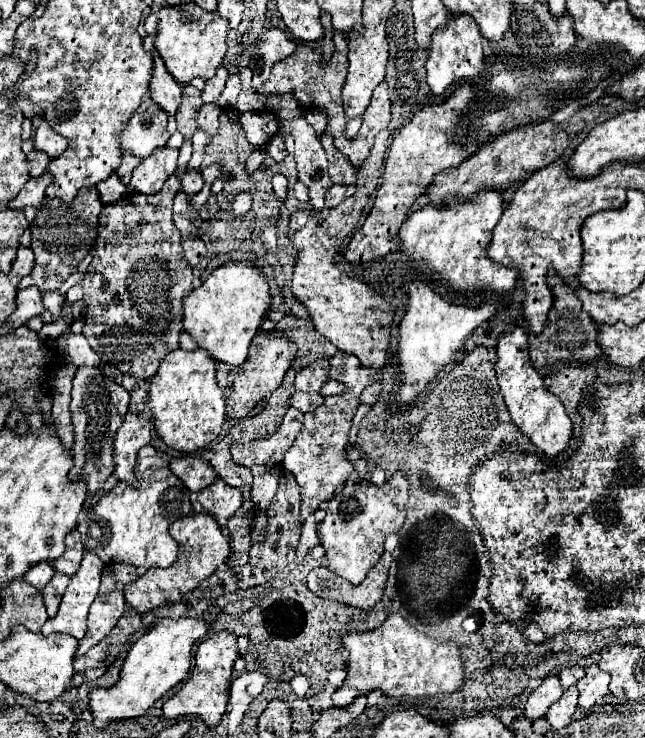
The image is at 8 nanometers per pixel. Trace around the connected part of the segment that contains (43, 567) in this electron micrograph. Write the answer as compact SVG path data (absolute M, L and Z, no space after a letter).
M40 562L36 564L34 568L30 568L26 574L24 574L24 580L32 586L36 586L38 590L42 590L54 576L54 568L50 562Z

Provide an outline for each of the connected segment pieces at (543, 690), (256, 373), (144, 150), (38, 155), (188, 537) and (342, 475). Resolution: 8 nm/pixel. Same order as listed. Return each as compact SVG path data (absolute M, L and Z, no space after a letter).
M548 676L544 678L544 682L528 696L526 700L526 718L528 720L538 720L544 718L548 708L560 700L562 696L562 686L558 676Z
M258 330L250 346L248 360L242 366L218 364L216 378L218 378L218 386L226 396L226 414L232 418L248 416L260 400L268 398L282 384L284 374L290 368L294 356L296 356L296 346L292 346L290 340L284 340L284 334L280 330L274 330L270 334Z
M146 100L126 122L120 134L120 148L138 158L148 158L156 148L164 146L168 138L166 112L152 100Z
M32 150L28 156L28 162L30 162L30 176L40 176L46 172L46 166L48 166L48 156L44 156L44 152L36 152Z
M206 512L176 520L170 526L170 534L180 546L178 560L166 570L160 570L160 568L146 570L144 576L140 576L136 582L132 582L132 584L128 584L128 588L124 588L126 602L136 612L152 612L152 610L160 608L164 602L178 602L186 592L194 590L202 580L212 576L218 570L218 566L226 562L230 556L230 544L222 536L218 522Z
M336 352L330 358L330 378L335 379L342 384L346 384L346 390L342 396L330 396L324 400L324 404L308 414L304 414L304 424L302 430L298 432L292 448L284 454L282 466L294 474L294 478L298 480L298 484L302 486L302 514L300 520L304 522L306 516L310 516L314 510L318 510L318 506L324 500L330 500L336 492L336 488L340 484L344 484L348 480L348 476L352 474L352 464L346 458L344 446L348 440L348 430L350 430L350 422L352 416L360 404L360 392L370 386L372 382L376 382L376 370L368 370L360 366L360 360L352 354L344 354L344 352Z

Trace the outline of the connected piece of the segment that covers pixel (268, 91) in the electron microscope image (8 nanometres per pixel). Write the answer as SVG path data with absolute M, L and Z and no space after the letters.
M336 32L336 50L334 56L322 64L322 56L318 50L312 50L306 44L298 44L296 46L296 56L288 56L284 60L280 60L274 68L270 78L264 82L264 86L258 90L262 96L280 96L280 94L292 94L302 106L308 108L320 108L324 110L326 118L328 118L328 126L326 126L326 134L334 138L334 146L338 146L338 150L342 154L346 154L350 158L350 162L355 167L368 158L370 148L362 148L362 146L354 146L354 140L348 140L344 136L344 110L342 110L342 86L346 80L346 68L348 68L348 44L346 44L346 36Z

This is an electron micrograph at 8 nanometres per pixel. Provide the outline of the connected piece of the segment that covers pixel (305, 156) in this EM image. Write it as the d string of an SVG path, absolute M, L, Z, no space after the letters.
M300 116L290 118L290 120L280 120L280 132L278 134L282 138L292 136L296 140L298 178L310 190L310 204L316 210L322 210L324 208L324 194L332 186L322 142L318 140L314 130Z

